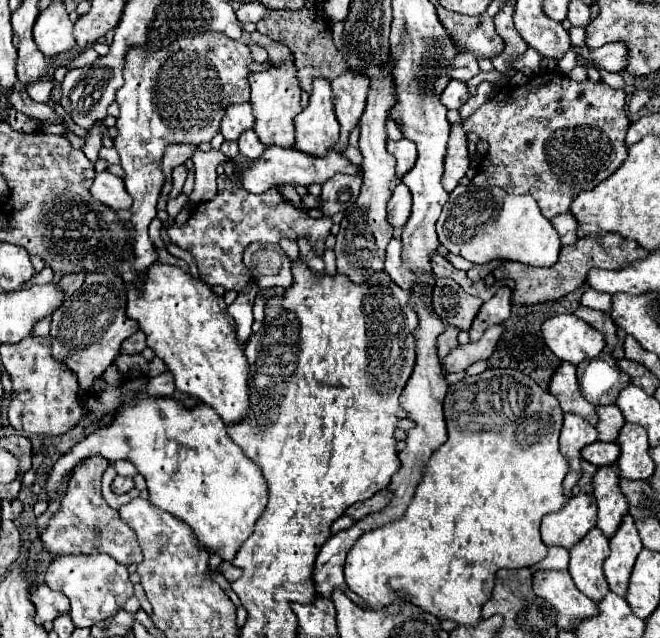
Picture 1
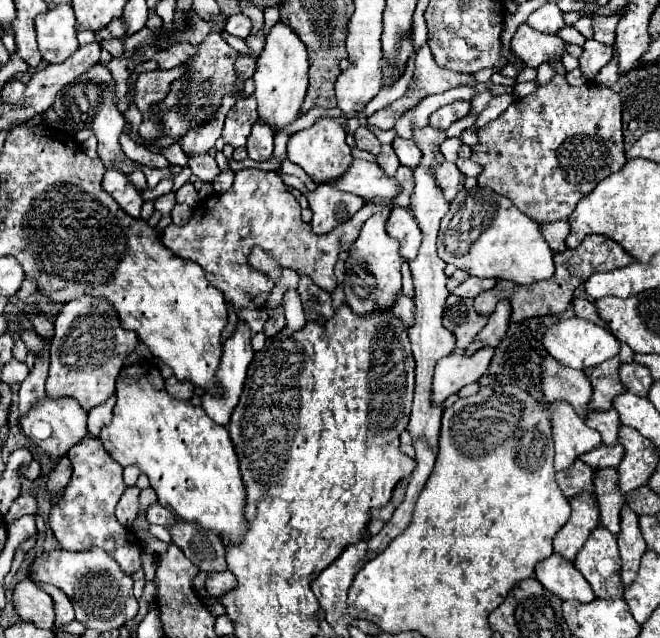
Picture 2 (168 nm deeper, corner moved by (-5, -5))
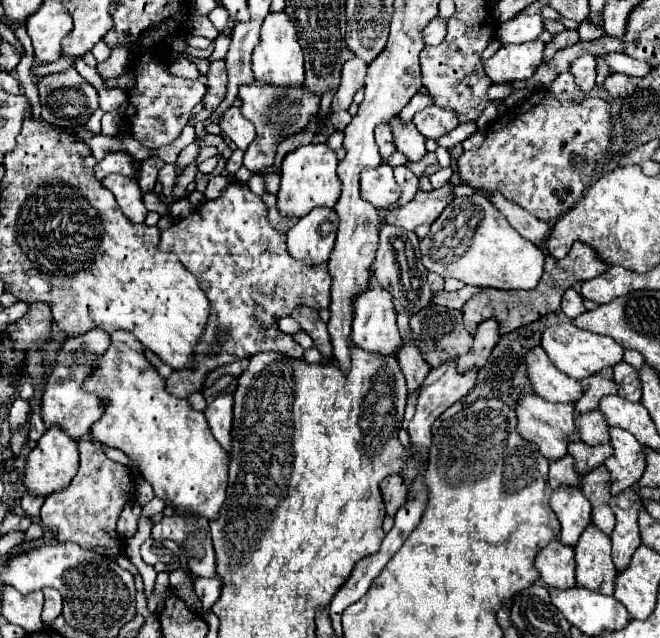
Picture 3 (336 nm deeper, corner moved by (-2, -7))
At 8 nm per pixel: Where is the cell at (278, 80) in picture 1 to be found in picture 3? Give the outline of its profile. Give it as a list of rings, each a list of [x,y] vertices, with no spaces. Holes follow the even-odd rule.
[[[270,12],[260,30],[260,44],[252,52],[252,70],[254,80],[280,86],[280,88],[294,88],[304,82],[304,56],[298,44],[298,36],[290,18],[284,12]]]

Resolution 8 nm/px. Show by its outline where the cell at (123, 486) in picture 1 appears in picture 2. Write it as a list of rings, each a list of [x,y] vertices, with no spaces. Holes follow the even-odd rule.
[[[127,488],[117,504],[117,512],[115,512],[117,520],[123,526],[131,526],[133,520],[137,518],[137,510],[139,510],[139,488]]]

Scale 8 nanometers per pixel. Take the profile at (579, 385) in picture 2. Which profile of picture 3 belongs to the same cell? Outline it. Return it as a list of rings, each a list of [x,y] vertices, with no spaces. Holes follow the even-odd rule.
[[[534,348],[530,356],[526,356],[528,376],[532,382],[532,388],[538,396],[542,396],[548,402],[578,402],[582,398],[582,384],[564,372],[558,372],[546,356],[542,348]]]

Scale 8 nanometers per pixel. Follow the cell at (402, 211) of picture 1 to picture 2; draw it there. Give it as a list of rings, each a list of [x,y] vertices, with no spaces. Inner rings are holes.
[[[395,208],[389,214],[385,228],[389,230],[389,236],[399,242],[403,262],[411,262],[411,258],[417,256],[421,244],[421,230],[413,218],[413,212],[407,208]]]

